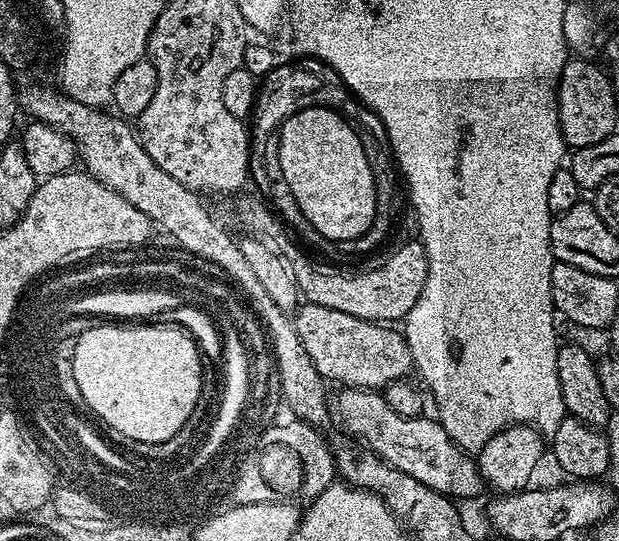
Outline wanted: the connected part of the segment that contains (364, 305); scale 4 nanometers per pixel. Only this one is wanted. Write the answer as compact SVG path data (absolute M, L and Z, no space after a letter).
M418 239L405 242L396 253L388 255L384 265L375 265L372 269L334 269L323 261L310 261L307 257L292 260L290 267L304 302L333 307L333 311L345 311L345 315L357 315L357 319L376 323L402 322L413 303L417 303L429 271L425 247Z

